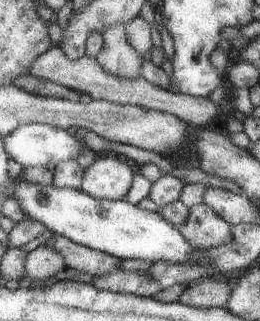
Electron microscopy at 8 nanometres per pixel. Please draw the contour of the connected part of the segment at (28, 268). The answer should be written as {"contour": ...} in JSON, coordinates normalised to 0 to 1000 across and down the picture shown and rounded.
{"contour":[[[181,757],[104,785],[104,801],[96,801],[92,850],[127,885],[150,885],[165,869],[219,857],[246,835],[254,835],[254,813],[242,807],[242,794],[196,769],[181,769]]]}

